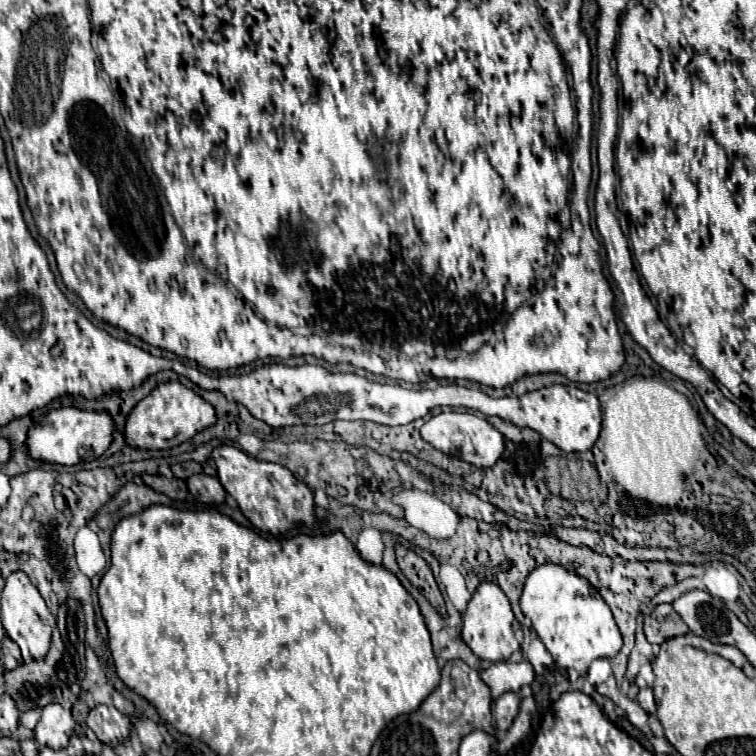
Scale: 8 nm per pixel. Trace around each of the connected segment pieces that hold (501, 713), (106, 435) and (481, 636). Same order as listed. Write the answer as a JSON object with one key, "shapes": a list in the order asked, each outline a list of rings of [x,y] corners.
{"shapes":[[[[507,692],[495,700],[495,726],[499,736],[503,736],[513,724],[519,712],[519,704],[521,704],[521,698],[515,692]]],[[[65,406],[51,410],[37,422],[37,426],[31,426],[27,438],[29,456],[63,466],[93,462],[105,454],[107,446],[111,446],[113,432],[115,420],[111,418],[111,414],[107,414],[107,410],[81,410],[75,406]]],[[[481,582],[475,590],[473,598],[469,600],[469,606],[463,614],[463,632],[461,632],[465,644],[473,650],[473,654],[481,660],[489,662],[503,662],[509,660],[513,652],[519,650],[523,642],[523,630],[517,622],[509,598],[503,594],[503,590],[493,582]]]]}

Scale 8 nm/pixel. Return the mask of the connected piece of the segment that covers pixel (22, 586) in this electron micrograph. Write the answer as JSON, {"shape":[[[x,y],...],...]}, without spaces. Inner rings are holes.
{"shape":[[[13,572],[5,582],[5,588],[1,592],[1,622],[5,626],[7,636],[21,648],[25,662],[39,660],[43,658],[43,654],[47,654],[51,644],[53,618],[39,590],[29,582],[29,578],[23,572]]]}

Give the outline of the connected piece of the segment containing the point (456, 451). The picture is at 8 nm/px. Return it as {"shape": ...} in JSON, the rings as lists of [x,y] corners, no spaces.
{"shape":[[[441,412],[423,424],[421,436],[437,450],[457,456],[477,468],[493,466],[501,458],[505,446],[503,434],[497,428],[493,428],[485,418],[479,418],[471,412]]]}

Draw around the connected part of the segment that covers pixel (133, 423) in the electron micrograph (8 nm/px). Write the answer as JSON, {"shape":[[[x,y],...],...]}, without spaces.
{"shape":[[[163,382],[155,386],[155,390],[151,390],[151,394],[143,398],[129,414],[125,438],[129,446],[137,446],[143,450],[173,448],[179,446],[181,442],[187,442],[207,426],[213,426],[215,418],[217,418],[215,408],[199,394],[195,394],[191,388],[183,386],[181,382]]]}

